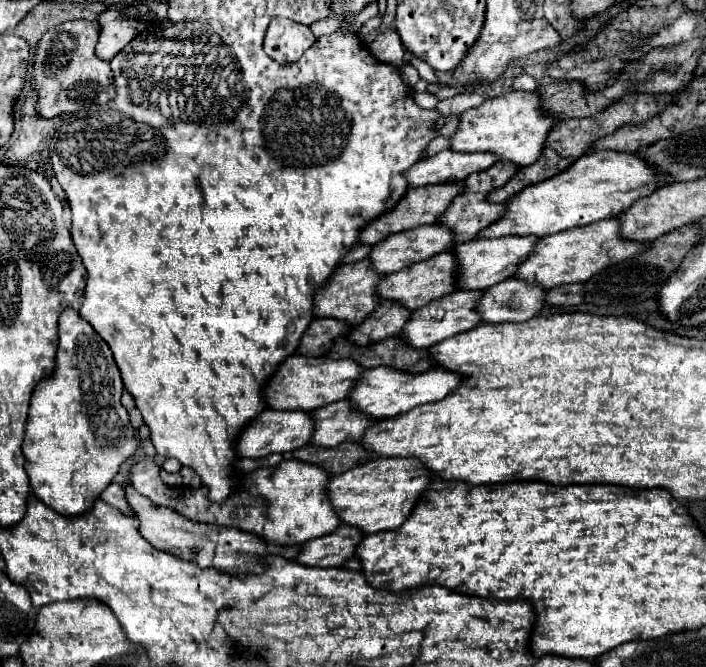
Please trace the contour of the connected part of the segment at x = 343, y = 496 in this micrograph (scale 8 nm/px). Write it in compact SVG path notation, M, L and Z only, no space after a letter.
M373 458L361 466L347 470L345 474L333 476L329 480L327 498L337 512L339 520L347 526L359 528L363 534L377 534L383 530L395 530L415 506L415 500L423 494L429 484L429 474L425 466L417 460L407 458Z

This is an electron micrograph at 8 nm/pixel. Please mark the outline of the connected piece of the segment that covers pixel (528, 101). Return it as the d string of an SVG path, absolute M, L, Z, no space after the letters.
M507 92L495 98L487 98L481 106L471 108L461 114L459 126L455 134L451 136L449 150L455 152L491 152L497 154L501 162L511 162L519 168L535 162L535 156L539 156L539 148L543 148L543 136L547 136L547 128L551 128L551 120L543 120L539 112L535 114L535 96L531 92Z

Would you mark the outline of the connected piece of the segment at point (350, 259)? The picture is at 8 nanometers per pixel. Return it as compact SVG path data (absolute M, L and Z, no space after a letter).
M356 244L342 259L339 265L353 263L368 257L371 246L367 244Z

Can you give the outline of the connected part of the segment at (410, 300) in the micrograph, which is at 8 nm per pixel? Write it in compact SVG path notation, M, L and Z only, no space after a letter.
M439 252L437 256L431 256L427 260L421 260L419 264L411 264L399 272L387 274L377 284L377 296L381 300L393 300L405 306L407 310L417 310L431 300L437 300L439 296L451 294L455 290L455 256L453 252Z

